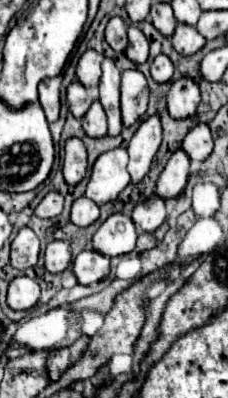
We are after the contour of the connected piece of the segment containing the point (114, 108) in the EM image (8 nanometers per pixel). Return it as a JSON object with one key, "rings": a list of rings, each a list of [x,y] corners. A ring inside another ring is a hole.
{"rings":[[[104,58],[102,62],[102,78],[100,78],[100,102],[108,116],[108,134],[118,136],[122,132],[122,116],[120,116],[120,70],[116,68],[112,58]]]}

